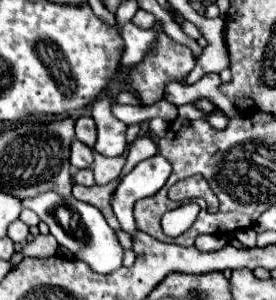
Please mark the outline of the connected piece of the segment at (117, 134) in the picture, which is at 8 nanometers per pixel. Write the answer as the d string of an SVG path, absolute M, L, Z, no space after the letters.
M107 90L93 102L93 120L97 124L97 144L93 150L99 150L99 154L103 156L119 156L127 146L127 124L111 116L111 104L113 100Z

